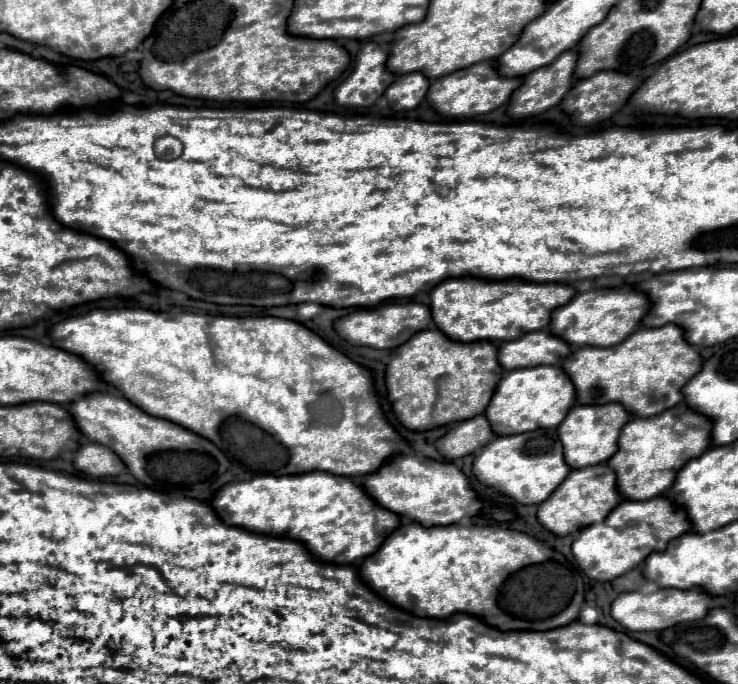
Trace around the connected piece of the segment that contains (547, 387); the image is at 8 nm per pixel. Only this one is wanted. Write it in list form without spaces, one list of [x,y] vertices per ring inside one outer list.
[[[561,366],[517,368],[505,372],[485,410],[485,416],[491,422],[493,432],[521,434],[537,428],[555,428],[557,422],[561,422],[561,418],[565,418],[571,410],[573,402],[573,382],[565,378],[565,370],[561,370]]]

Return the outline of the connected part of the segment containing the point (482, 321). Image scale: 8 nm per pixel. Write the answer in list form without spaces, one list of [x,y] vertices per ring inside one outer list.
[[[453,278],[433,288],[431,312],[439,330],[445,332],[451,340],[507,342],[517,340],[527,332],[549,328],[553,310],[565,306],[565,302],[569,302],[573,296],[575,290],[571,286],[555,282],[545,284],[521,282],[521,280],[485,282],[483,278]]]

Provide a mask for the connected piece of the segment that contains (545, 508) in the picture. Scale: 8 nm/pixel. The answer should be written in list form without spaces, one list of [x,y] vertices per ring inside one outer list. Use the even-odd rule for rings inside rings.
[[[603,462],[603,464],[571,470],[569,476],[563,480],[563,484],[545,502],[539,504],[537,518],[553,534],[567,536],[583,530],[589,524],[605,520],[605,514],[609,514],[609,510],[613,510],[613,506],[617,506],[621,500],[623,498],[617,488],[617,476]]]

